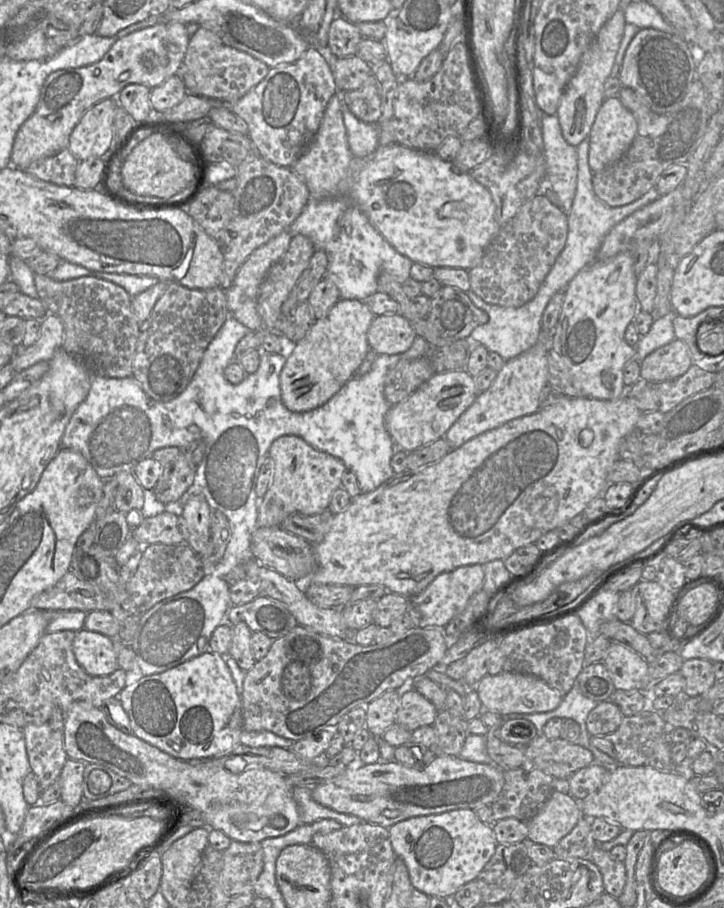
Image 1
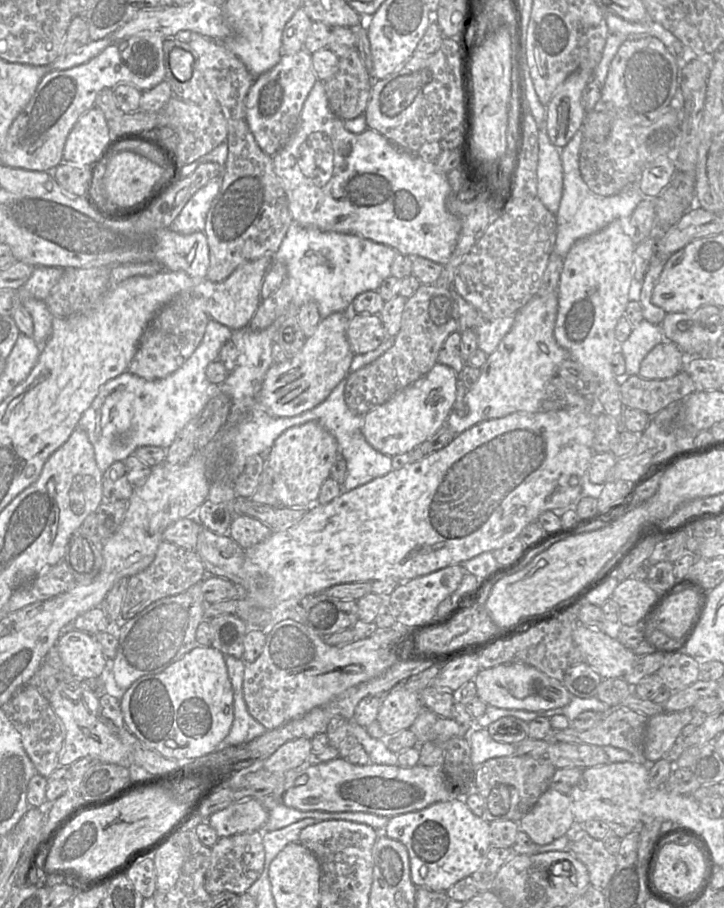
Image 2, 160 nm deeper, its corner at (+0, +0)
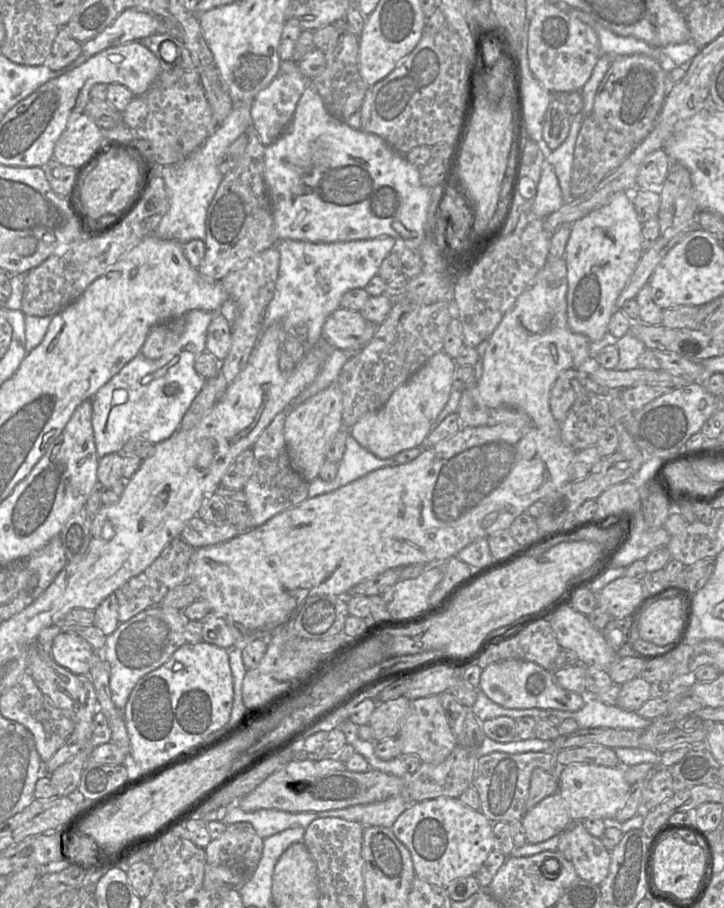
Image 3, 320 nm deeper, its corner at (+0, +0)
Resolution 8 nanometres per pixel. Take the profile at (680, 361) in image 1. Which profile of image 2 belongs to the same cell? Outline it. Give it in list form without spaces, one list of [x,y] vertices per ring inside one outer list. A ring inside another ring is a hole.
[[[663,341],[645,356],[638,375],[649,380],[671,378],[682,370],[686,357],[676,344]]]

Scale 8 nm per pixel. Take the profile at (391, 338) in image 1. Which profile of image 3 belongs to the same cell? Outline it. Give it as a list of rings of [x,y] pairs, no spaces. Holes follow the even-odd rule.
[[[339,307],[328,316],[323,326],[323,340],[329,347],[358,352],[374,336],[376,325],[369,323],[360,312]]]

